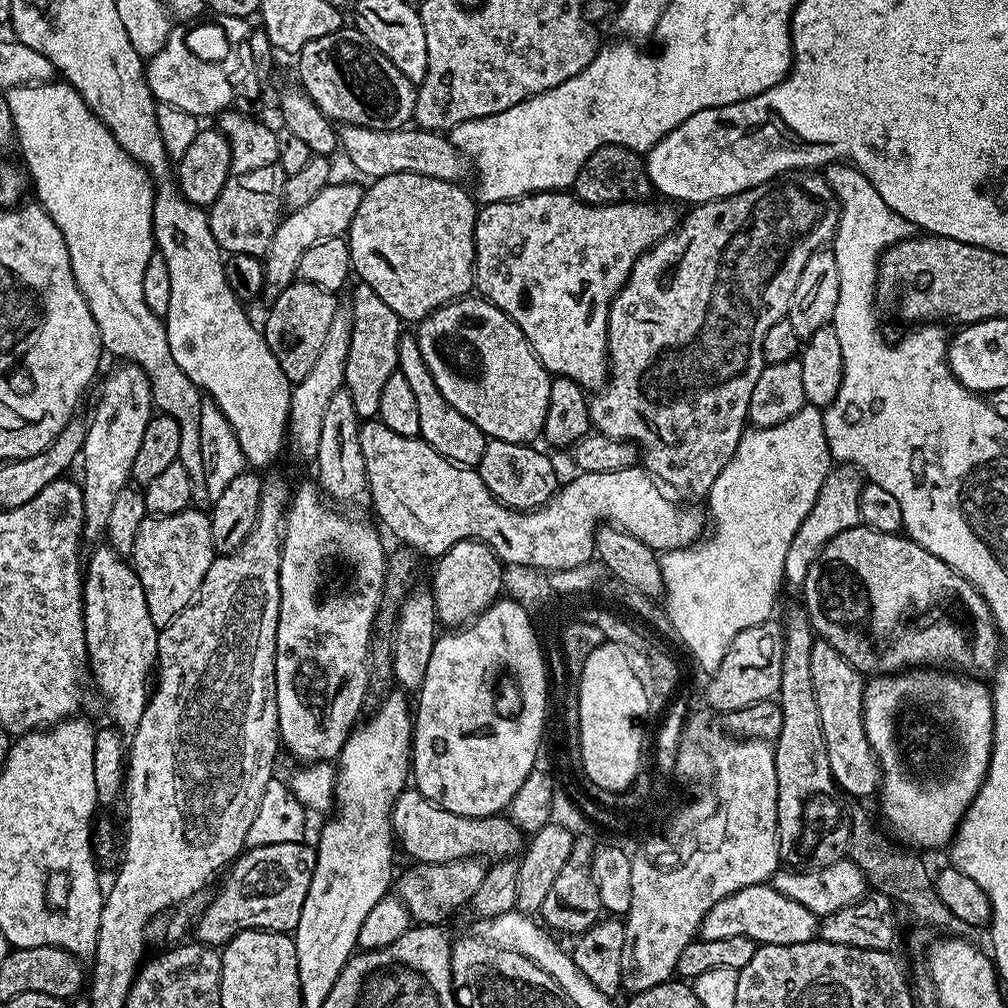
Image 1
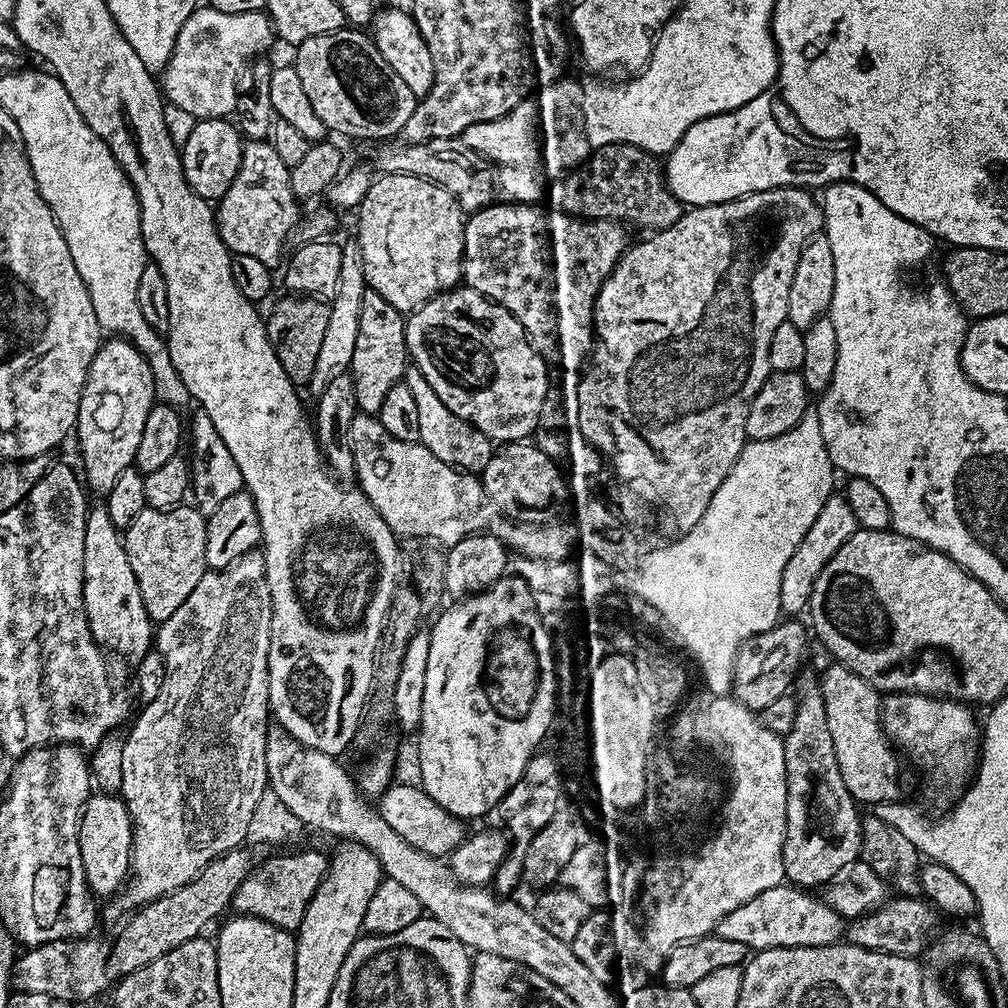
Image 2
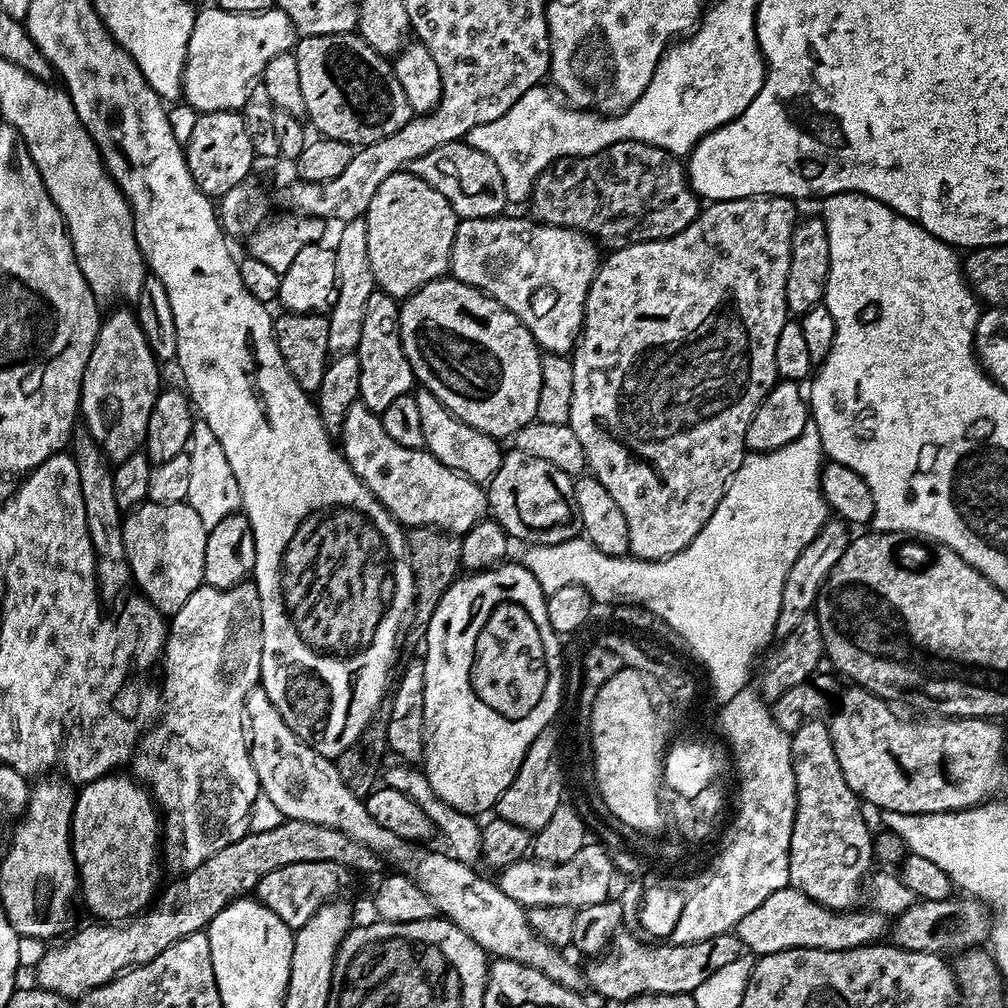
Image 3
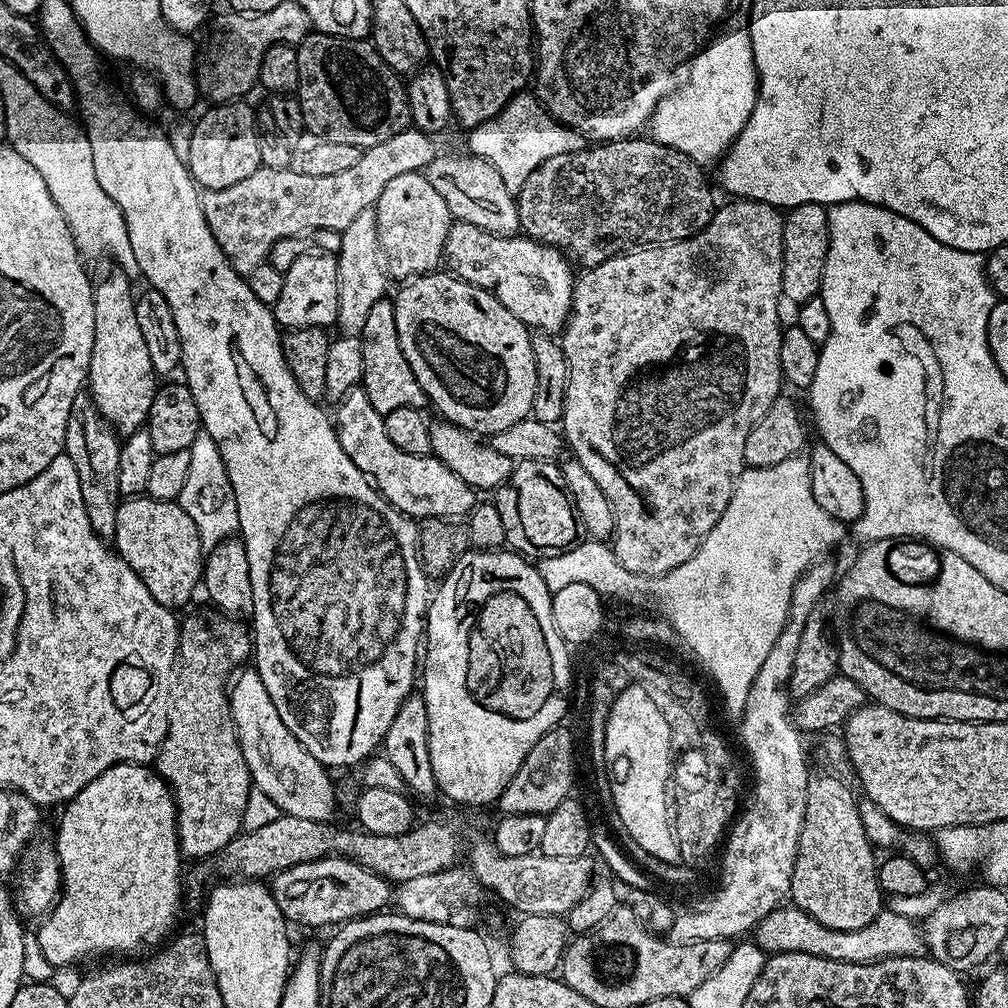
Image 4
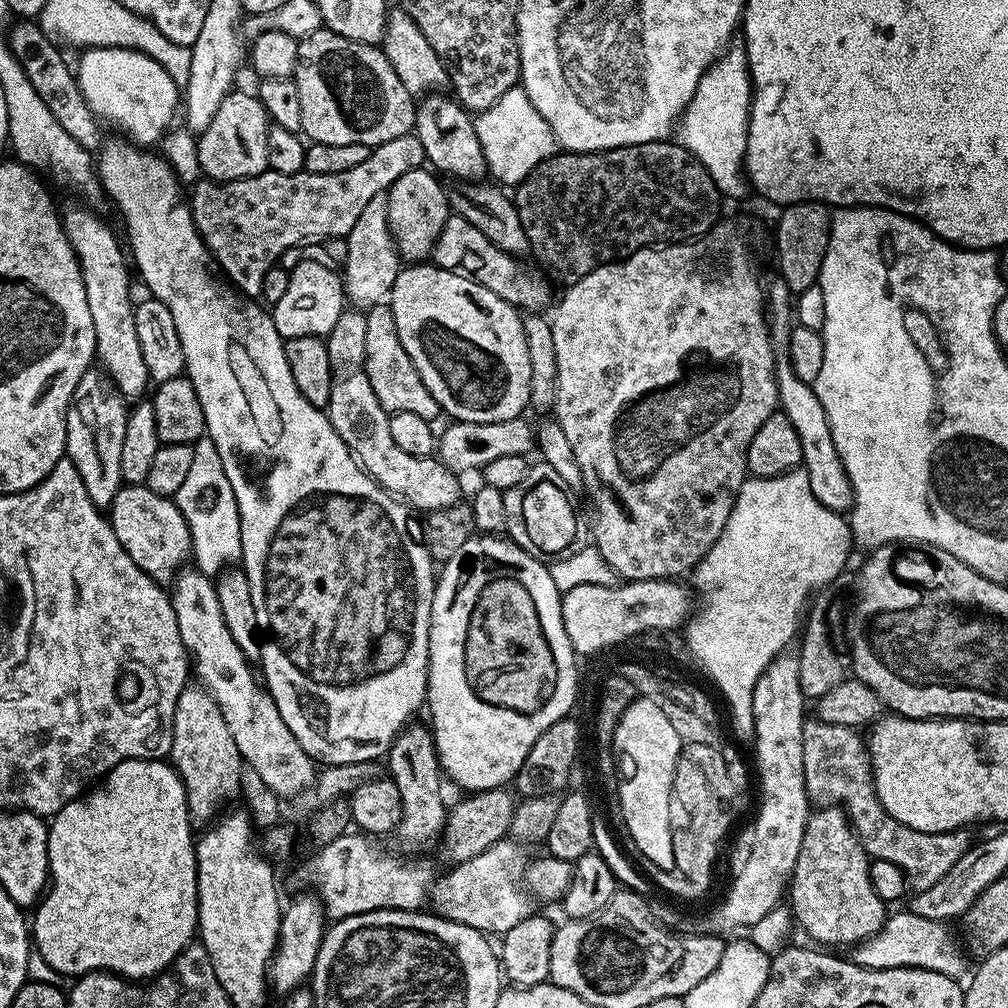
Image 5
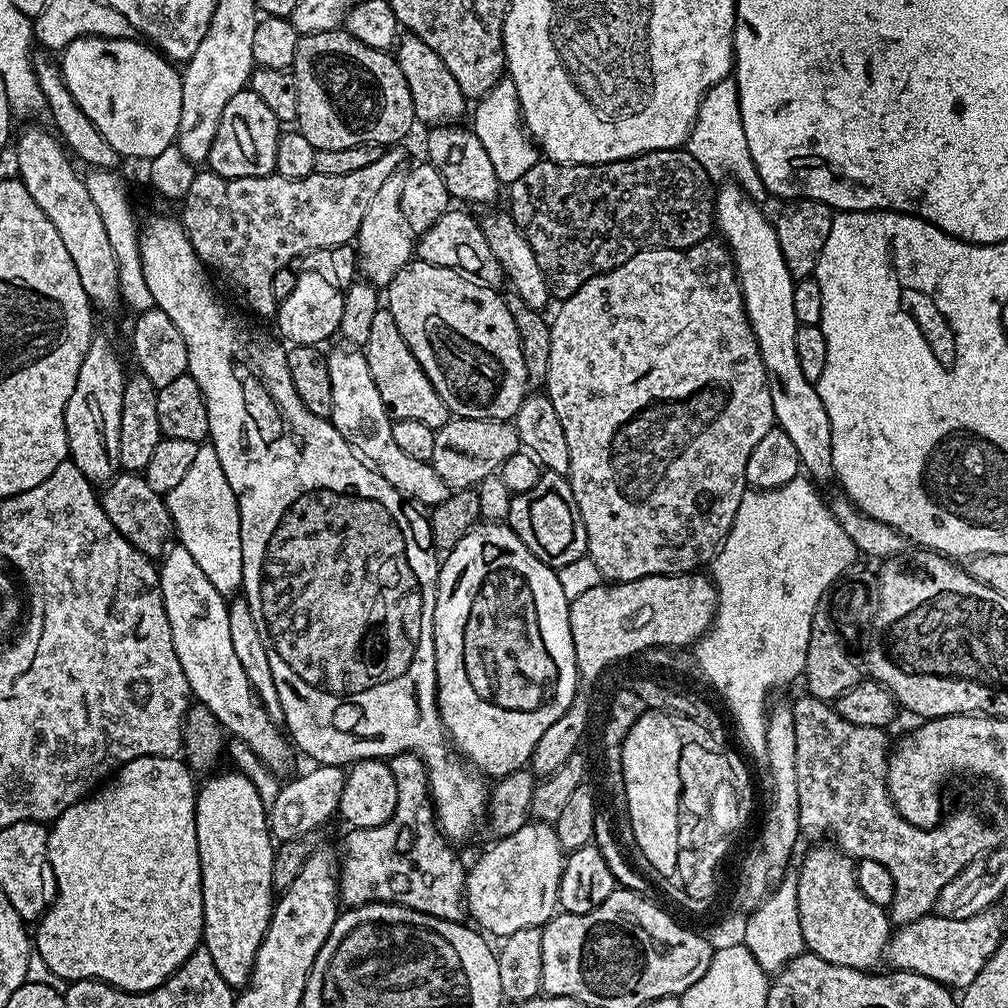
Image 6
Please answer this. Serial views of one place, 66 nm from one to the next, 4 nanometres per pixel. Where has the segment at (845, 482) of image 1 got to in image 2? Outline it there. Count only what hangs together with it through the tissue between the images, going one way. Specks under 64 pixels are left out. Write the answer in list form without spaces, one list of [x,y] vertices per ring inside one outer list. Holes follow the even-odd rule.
[[[832,494],[822,506],[814,524],[806,531],[805,537],[799,542],[794,554],[786,563],[782,571],[781,594],[779,603],[781,613],[788,618],[799,617],[807,609],[810,602],[810,594],[814,590],[814,582],[818,582],[818,574],[822,574],[822,566],[838,554],[838,549],[845,544],[846,538],[855,534],[858,525],[854,518],[854,510],[850,510],[848,501],[843,495]]]

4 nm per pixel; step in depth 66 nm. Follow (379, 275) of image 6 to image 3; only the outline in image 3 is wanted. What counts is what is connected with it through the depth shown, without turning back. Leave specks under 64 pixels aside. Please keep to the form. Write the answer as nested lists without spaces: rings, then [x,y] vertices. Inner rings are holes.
[[[364,218],[350,220],[343,225],[340,237],[334,243],[336,253],[336,301],[327,313],[330,326],[328,351],[332,354],[355,352],[362,338],[362,318],[366,318],[366,302],[370,294],[377,291],[374,274],[371,272],[370,259],[367,253],[367,222]]]

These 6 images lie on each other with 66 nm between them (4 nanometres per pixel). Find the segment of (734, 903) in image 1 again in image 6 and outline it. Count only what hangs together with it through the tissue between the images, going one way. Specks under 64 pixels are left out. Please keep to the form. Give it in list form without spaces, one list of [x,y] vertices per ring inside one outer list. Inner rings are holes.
[[[996,910],[980,912],[970,918],[942,918],[929,914],[909,924],[901,924],[889,935],[886,949],[886,960],[893,969],[901,972],[917,972],[926,978],[936,980],[949,990],[963,990],[970,986],[978,972],[982,970],[996,947],[1006,936],[1004,920]]]

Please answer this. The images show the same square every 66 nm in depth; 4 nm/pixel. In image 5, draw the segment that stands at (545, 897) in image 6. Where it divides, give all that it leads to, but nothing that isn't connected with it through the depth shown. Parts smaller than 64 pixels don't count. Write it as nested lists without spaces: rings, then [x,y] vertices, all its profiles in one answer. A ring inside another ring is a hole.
[[[505,838],[478,854],[478,858],[449,867],[449,872],[441,880],[439,877],[430,889],[431,911],[445,920],[465,924],[485,934],[503,934],[510,926],[518,926],[518,922],[530,915],[529,897],[522,883],[530,856],[524,852],[527,852],[525,845]]]

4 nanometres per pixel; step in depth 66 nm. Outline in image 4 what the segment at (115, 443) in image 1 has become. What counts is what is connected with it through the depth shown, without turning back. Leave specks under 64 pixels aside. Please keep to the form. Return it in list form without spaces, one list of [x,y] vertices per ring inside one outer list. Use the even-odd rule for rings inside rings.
[[[119,266],[113,269],[92,286],[94,350],[90,354],[86,388],[106,423],[121,437],[126,437],[147,425],[150,406],[156,397],[158,375],[137,323],[137,297],[132,294],[129,273]]]

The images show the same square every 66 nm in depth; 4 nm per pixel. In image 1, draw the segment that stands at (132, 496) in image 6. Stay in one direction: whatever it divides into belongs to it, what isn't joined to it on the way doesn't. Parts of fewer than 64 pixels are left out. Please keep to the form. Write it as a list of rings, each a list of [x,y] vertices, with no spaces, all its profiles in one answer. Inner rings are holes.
[[[189,506],[173,516],[150,514],[138,526],[130,563],[138,574],[138,582],[142,582],[150,618],[154,618],[158,626],[170,623],[187,604],[196,599],[196,593],[206,578],[206,570],[210,570],[214,553],[208,517],[207,511]]]

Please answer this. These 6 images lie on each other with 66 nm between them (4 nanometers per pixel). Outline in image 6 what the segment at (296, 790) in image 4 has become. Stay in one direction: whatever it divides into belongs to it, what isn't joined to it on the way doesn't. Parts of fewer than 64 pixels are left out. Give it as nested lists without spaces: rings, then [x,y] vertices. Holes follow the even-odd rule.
[[[172,546],[165,551],[158,564],[160,573],[160,593],[162,602],[166,606],[166,618],[170,622],[170,638],[174,638],[174,654],[178,654],[178,662],[182,662],[182,674],[186,674],[189,693],[194,697],[195,703],[201,708],[210,710],[216,716],[221,729],[229,737],[236,737],[246,742],[254,754],[273,773],[291,773],[293,745],[289,737],[282,731],[281,725],[270,718],[264,709],[264,704],[256,697],[255,690],[250,686],[250,678],[246,678],[246,670],[238,663],[234,646],[230,643],[230,616],[228,614],[229,601],[225,593],[220,592],[194,558],[190,558],[190,550],[179,546]]]

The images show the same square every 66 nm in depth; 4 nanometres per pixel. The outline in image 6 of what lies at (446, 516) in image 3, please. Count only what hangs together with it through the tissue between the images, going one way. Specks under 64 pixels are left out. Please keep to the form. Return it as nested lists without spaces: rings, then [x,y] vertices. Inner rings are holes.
[[[340,342],[333,352],[327,353],[330,370],[330,390],[334,393],[334,410],[330,417],[332,425],[342,434],[342,438],[351,446],[353,452],[390,482],[409,501],[435,506],[441,504],[450,494],[450,487],[438,476],[438,471],[427,460],[410,458],[396,443],[392,433],[392,417],[384,409],[378,386],[370,378],[370,366],[363,351],[355,344]]]

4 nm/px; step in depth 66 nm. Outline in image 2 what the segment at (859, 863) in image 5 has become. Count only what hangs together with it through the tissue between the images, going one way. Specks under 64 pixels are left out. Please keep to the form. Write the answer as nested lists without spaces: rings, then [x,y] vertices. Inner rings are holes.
[[[807,670],[801,671],[794,681],[794,695],[796,697],[794,726],[788,731],[788,735],[783,737],[786,754],[786,842],[782,846],[782,858],[784,859],[784,875],[793,885],[805,890],[816,890],[819,884],[824,886],[837,879],[859,857],[862,816],[861,813],[856,813],[857,801],[853,800],[852,795],[846,790],[846,782],[842,782],[842,774],[838,774],[838,758],[834,758],[834,742],[830,739],[830,726],[826,726],[826,706],[822,698],[819,679],[815,675],[812,677]]]

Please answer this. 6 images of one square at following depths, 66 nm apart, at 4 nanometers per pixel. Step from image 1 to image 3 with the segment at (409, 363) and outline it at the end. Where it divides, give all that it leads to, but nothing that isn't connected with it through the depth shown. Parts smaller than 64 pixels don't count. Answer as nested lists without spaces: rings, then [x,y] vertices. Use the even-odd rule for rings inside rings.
[[[427,390],[415,393],[418,402],[418,414],[422,421],[422,434],[424,435],[424,448],[431,456],[438,458],[450,470],[461,472],[466,478],[481,486],[487,485],[489,480],[498,474],[498,466],[502,466],[505,449],[499,448],[493,437],[487,436],[482,430],[474,430],[466,422],[462,422],[449,408],[442,406],[434,394]]]

